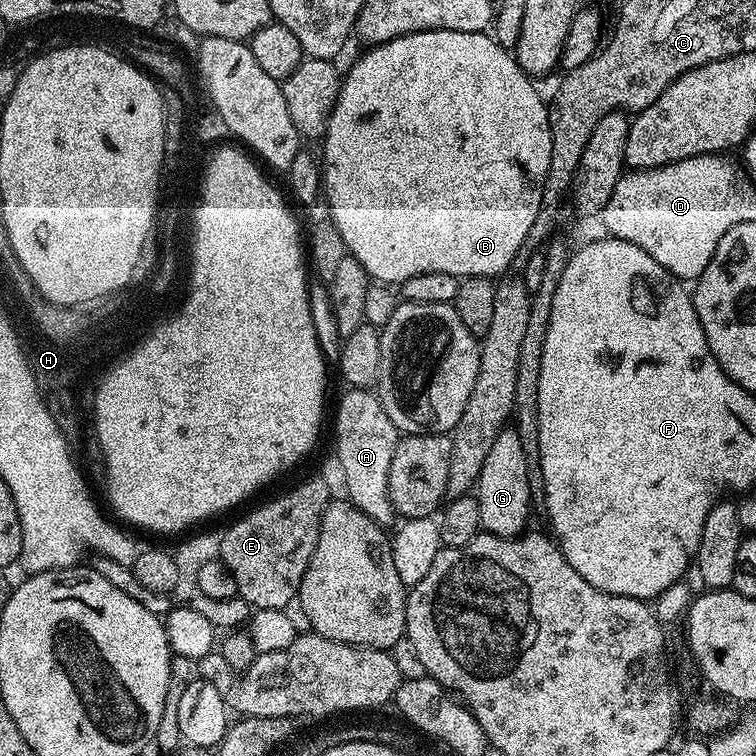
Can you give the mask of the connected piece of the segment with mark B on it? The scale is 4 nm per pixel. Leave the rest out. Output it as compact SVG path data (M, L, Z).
M430 30L429 32L411 32L405 36L394 38L385 44L377 44L369 47L368 52L364 52L348 68L348 73L343 73L340 82L340 93L338 94L332 112L328 115L328 124L324 127L322 145L324 144L324 160L322 156L322 196L328 199L328 212L330 221L341 235L342 242L347 248L347 255L353 256L359 264L368 272L373 281L385 286L399 286L404 281L415 276L425 276L428 272L441 272L450 274L457 278L467 278L469 276L487 276L489 278L500 278L509 271L508 268L516 260L516 255L520 252L520 247L528 244L530 226L534 226L534 218L538 218L538 210L542 206L542 194L544 193L544 183L546 174L550 170L550 154L552 153L552 131L548 121L549 105L546 100L540 97L540 92L535 88L533 77L525 74L520 68L520 63L516 61L515 55L509 49L504 48L488 32L459 32L458 30Z

